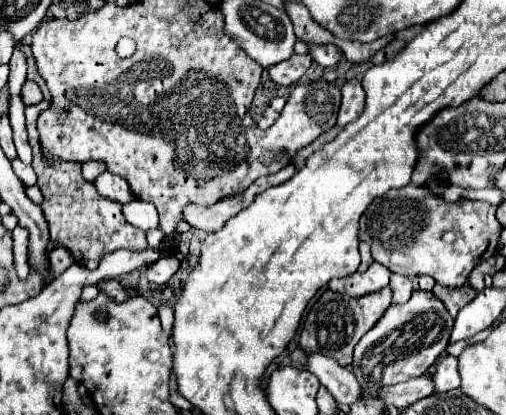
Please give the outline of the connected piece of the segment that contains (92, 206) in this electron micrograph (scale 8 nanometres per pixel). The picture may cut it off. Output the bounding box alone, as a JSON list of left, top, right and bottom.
[26,101,148,269]

